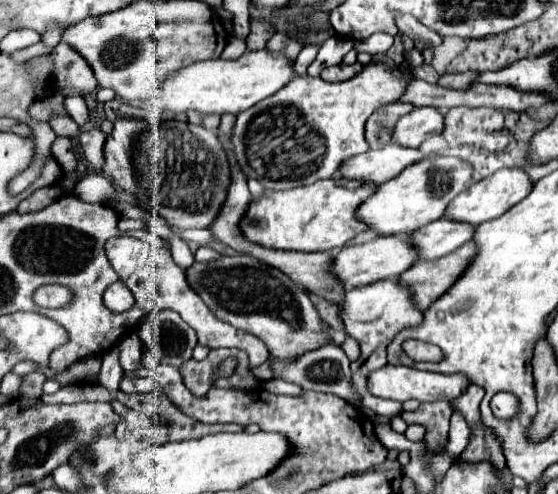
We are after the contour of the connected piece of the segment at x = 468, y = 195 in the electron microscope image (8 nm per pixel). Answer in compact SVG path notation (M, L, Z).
M503 168L497 170L495 174L473 182L469 186L469 190L463 190L451 204L447 210L447 218L451 220L459 220L459 222L469 222L469 224L481 224L493 218L499 218L501 214L505 214L511 206L515 206L517 202L521 202L529 192L533 190L533 180L529 178L529 174L521 168Z

